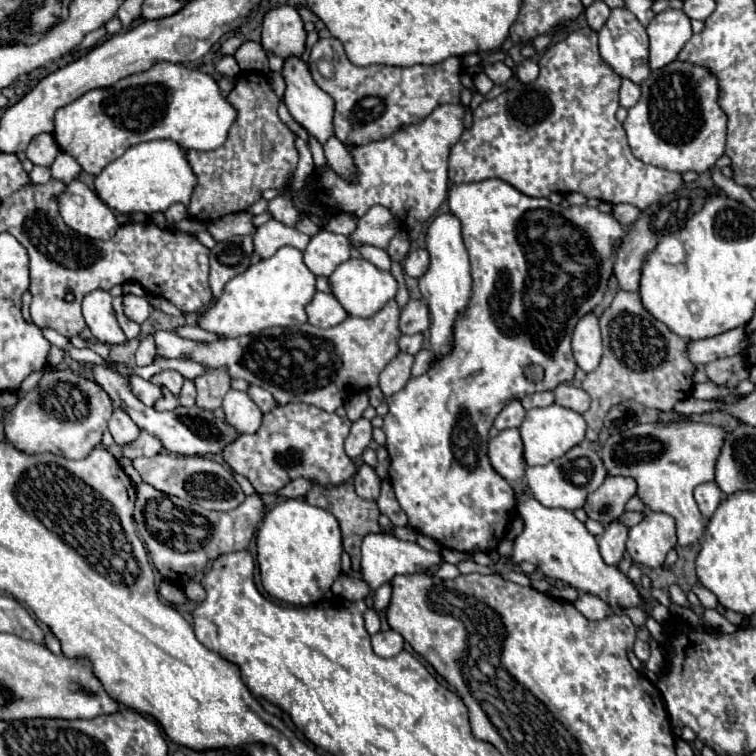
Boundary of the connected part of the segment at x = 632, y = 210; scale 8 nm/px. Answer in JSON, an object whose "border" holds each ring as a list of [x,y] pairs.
{"border":[[[613,205],[613,209],[611,209],[611,215],[621,223],[621,225],[631,225],[637,217],[639,217],[639,209],[637,207],[633,207],[633,205]]]}

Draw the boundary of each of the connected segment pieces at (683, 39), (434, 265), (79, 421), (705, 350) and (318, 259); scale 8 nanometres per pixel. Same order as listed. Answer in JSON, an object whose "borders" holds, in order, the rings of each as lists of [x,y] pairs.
{"borders":[[[[667,9],[647,25],[649,67],[661,69],[677,59],[677,53],[691,37],[691,21],[681,9]]],[[[453,213],[437,215],[425,235],[425,249],[429,251],[429,269],[419,279],[419,291],[429,305],[431,313],[431,349],[435,357],[443,357],[453,349],[453,321],[455,315],[465,309],[471,297],[471,273],[469,273],[469,257],[461,239],[461,223]]],[[[47,367],[37,387],[19,397],[17,405],[3,417],[5,439],[27,455],[55,453],[67,459],[83,459],[101,443],[111,411],[111,399],[101,385],[71,369]]],[[[737,327],[737,329],[725,331],[717,337],[689,341],[685,347],[685,353],[689,355],[693,365],[703,367],[715,359],[739,355],[739,353],[743,353],[743,349],[745,349],[745,331],[743,331],[743,327]]],[[[325,227],[319,229],[317,235],[311,237],[309,245],[303,251],[303,261],[313,275],[329,275],[333,269],[349,259],[349,239],[345,235],[337,235],[327,231]]]]}

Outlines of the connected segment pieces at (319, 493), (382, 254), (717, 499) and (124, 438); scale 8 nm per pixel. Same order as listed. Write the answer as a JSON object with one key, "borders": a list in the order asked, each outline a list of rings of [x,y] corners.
{"borders":[[[[347,481],[343,485],[337,485],[337,487],[331,487],[331,489],[323,487],[323,485],[311,485],[309,493],[305,495],[305,501],[309,505],[327,509],[329,513],[335,515],[335,519],[339,521],[339,527],[341,527],[341,535],[343,535],[343,549],[349,553],[353,569],[359,571],[359,545],[361,545],[361,539],[367,533],[379,533],[379,523],[377,523],[379,507],[377,507],[377,503],[357,497],[355,487],[353,487],[351,481]]],[[[363,245],[359,249],[359,253],[363,255],[363,259],[367,259],[369,263],[373,263],[377,269],[381,269],[381,271],[389,271],[391,269],[391,259],[389,259],[387,251],[371,247],[371,245]]],[[[713,481],[701,483],[701,485],[695,487],[695,501],[699,505],[701,515],[707,517],[707,519],[715,513],[715,509],[721,503],[721,499],[723,499],[723,493],[721,493],[721,489]]],[[[121,409],[113,411],[113,417],[109,421],[109,431],[111,431],[117,445],[127,445],[127,443],[131,443],[131,441],[135,441],[139,437],[139,427]]]]}

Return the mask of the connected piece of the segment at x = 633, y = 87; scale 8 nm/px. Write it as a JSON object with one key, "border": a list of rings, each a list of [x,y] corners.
{"border":[[[623,77],[621,79],[621,93],[619,93],[619,97],[621,97],[621,105],[625,109],[631,109],[639,101],[639,97],[641,97],[641,85],[637,85],[631,79]]]}

